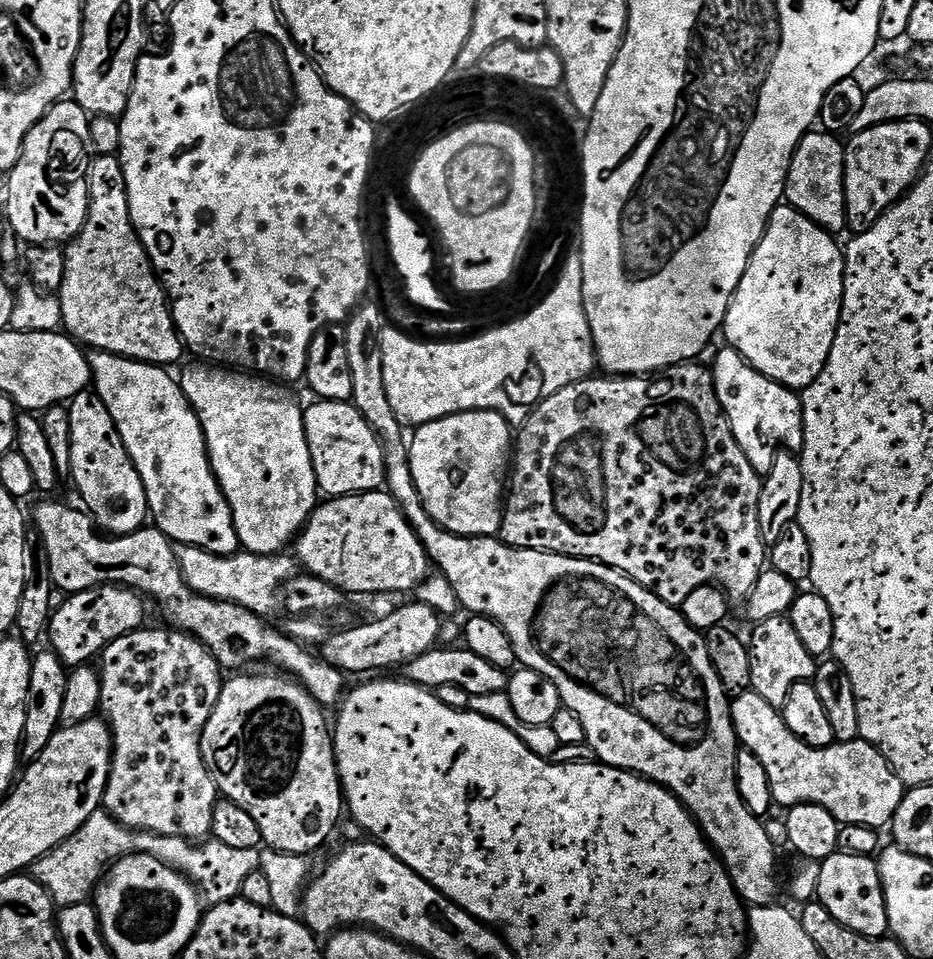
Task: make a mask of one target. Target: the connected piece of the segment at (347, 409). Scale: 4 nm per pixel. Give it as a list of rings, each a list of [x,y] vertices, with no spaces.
[[[321,400],[304,408],[304,429],[310,446],[310,458],[314,462],[316,487],[325,497],[357,496],[359,492],[379,492],[385,487],[384,448],[376,432],[355,404],[343,400]]]

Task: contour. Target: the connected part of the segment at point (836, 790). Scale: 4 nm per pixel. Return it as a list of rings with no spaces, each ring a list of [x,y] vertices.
[[[751,690],[739,693],[731,701],[731,706],[736,739],[747,751],[754,754],[754,758],[758,758],[758,762],[762,762],[766,776],[770,778],[773,801],[779,807],[781,804],[781,809],[793,808],[796,804],[817,804],[830,810],[830,814],[834,814],[834,818],[841,826],[857,824],[884,830],[891,825],[898,806],[904,801],[906,786],[873,744],[859,739],[845,744],[837,742],[831,744],[829,748],[812,748],[806,742],[802,742],[802,738],[792,733],[790,726],[786,726],[781,709],[770,706],[766,698]]]

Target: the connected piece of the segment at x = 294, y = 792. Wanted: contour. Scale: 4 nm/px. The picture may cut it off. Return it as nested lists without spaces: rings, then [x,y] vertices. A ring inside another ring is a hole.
[[[264,672],[261,676],[244,676],[248,674],[236,674],[233,680],[225,679],[220,689],[220,697],[210,714],[210,722],[206,722],[200,749],[204,755],[204,761],[208,767],[208,773],[214,778],[219,795],[225,800],[234,802],[258,822],[260,839],[265,845],[269,844],[276,852],[285,852],[288,856],[304,856],[307,852],[316,852],[332,836],[336,823],[340,820],[340,811],[346,808],[346,797],[342,791],[340,771],[336,765],[336,745],[334,732],[327,720],[325,709],[317,702],[309,692],[305,690],[295,679],[287,675],[275,676],[272,672]]]

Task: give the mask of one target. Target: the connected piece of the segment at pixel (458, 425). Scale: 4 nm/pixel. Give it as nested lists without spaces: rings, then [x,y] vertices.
[[[478,410],[459,412],[429,424],[421,424],[411,433],[408,445],[410,470],[422,502],[428,505],[430,518],[448,532],[459,536],[499,537],[504,521],[506,481],[510,476],[510,461],[514,456],[514,428],[502,414]]]

